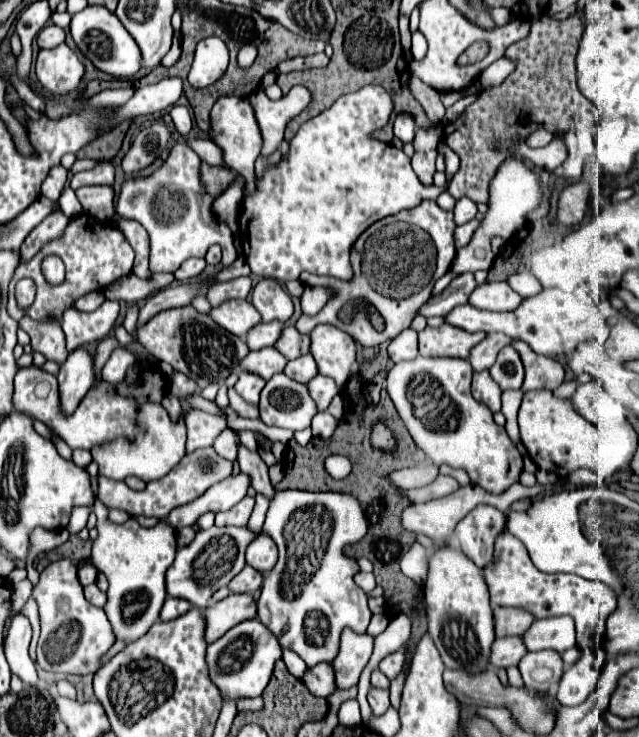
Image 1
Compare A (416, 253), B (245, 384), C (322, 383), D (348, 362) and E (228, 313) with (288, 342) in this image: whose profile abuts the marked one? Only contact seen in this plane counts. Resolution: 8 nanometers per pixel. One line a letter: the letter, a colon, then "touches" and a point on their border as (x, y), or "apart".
A: touches (300, 330)
B: apart
C: apart
D: touches (310, 343)
E: apart

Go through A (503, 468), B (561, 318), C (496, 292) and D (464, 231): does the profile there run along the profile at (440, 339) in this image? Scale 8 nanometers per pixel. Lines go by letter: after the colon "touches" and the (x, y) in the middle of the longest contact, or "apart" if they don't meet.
A: touches (442, 357)
B: touches (465, 329)
C: apart
D: apart

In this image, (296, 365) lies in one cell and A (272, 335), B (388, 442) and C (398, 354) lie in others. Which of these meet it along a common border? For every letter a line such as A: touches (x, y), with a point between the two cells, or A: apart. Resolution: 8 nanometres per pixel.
A: apart
B: apart
C: apart

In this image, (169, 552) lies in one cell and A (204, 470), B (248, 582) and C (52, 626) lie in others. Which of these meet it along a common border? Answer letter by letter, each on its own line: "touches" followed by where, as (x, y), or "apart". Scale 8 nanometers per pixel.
A: touches (103, 503)
B: apart
C: touches (110, 623)

